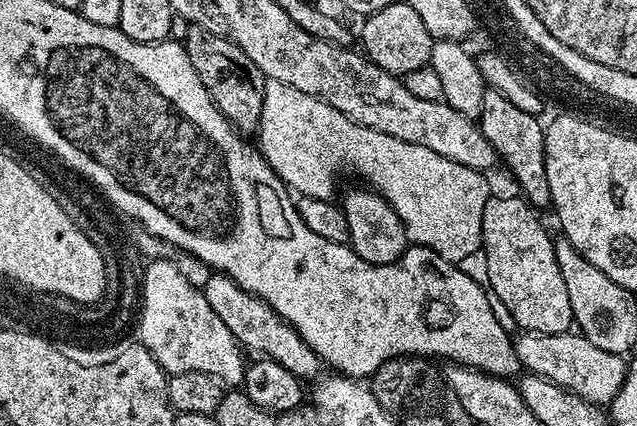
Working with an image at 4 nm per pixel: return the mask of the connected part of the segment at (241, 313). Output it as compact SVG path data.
M213 272L202 284L202 292L206 295L206 303L214 309L214 315L230 327L230 335L234 335L236 342L245 350L253 349L253 354L263 355L272 361L282 363L290 375L300 378L301 382L308 383L319 378L322 373L320 356L304 342L302 337L288 321L284 321L262 299L253 293L248 293L242 287L225 277L223 273Z

